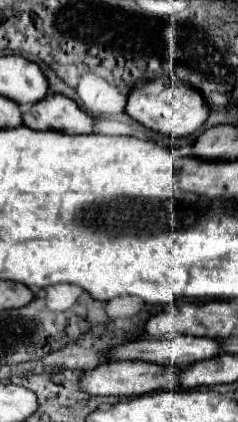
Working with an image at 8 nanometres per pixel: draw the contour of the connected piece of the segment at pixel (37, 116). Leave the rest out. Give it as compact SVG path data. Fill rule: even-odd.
M48 92L42 102L24 108L22 122L32 130L58 130L64 134L90 134L94 118L74 100Z

